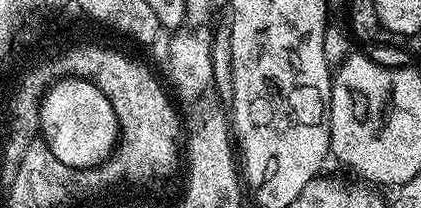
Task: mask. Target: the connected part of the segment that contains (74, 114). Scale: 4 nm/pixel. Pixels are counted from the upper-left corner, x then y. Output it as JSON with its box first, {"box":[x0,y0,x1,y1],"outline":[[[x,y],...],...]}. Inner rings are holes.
{"box":[39,78,118,168],"outline":[[[63,78],[47,88],[39,107],[39,129],[56,159],[74,168],[100,166],[114,154],[118,142],[118,122],[108,97],[85,78]]]}

